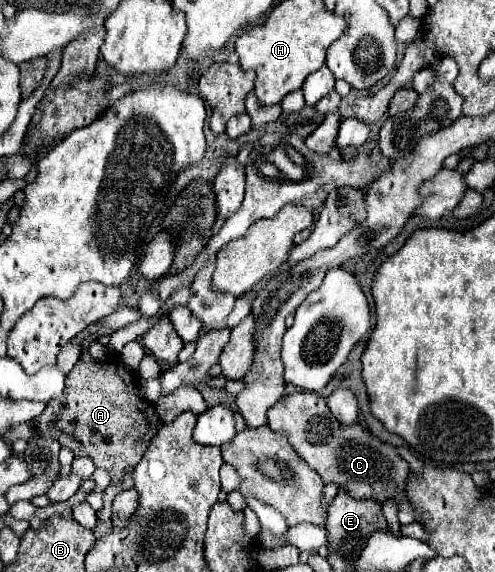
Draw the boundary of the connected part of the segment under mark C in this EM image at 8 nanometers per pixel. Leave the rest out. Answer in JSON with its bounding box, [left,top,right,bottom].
[268,393,410,507]

